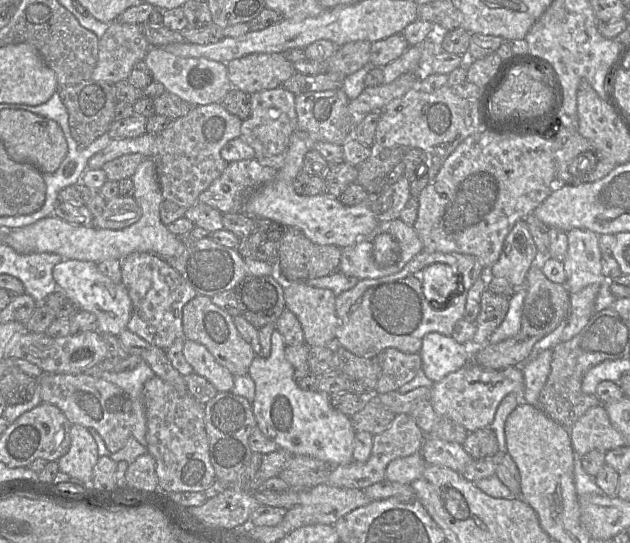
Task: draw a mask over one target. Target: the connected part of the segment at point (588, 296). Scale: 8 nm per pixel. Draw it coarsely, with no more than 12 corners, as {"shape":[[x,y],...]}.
{"shape":[[600,284],[570,293],[568,323],[560,342],[571,340],[594,314]]}

